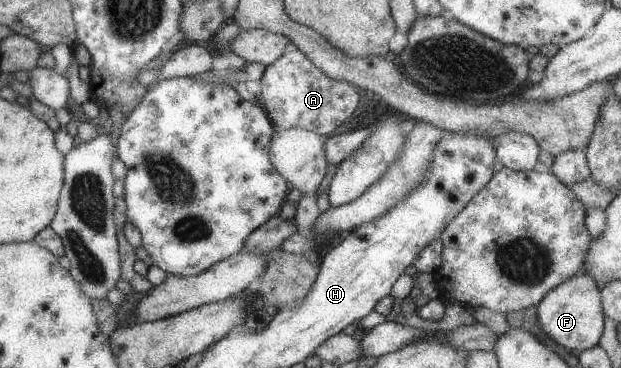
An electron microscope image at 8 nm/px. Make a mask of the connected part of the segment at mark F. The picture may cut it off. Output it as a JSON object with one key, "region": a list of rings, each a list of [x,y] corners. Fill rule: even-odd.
{"region":[[[578,272],[550,289],[536,305],[535,313],[537,324],[542,332],[566,350],[582,352],[584,349],[597,345],[604,332],[601,293],[594,278],[590,278],[590,274],[584,274],[584,272]]]}

